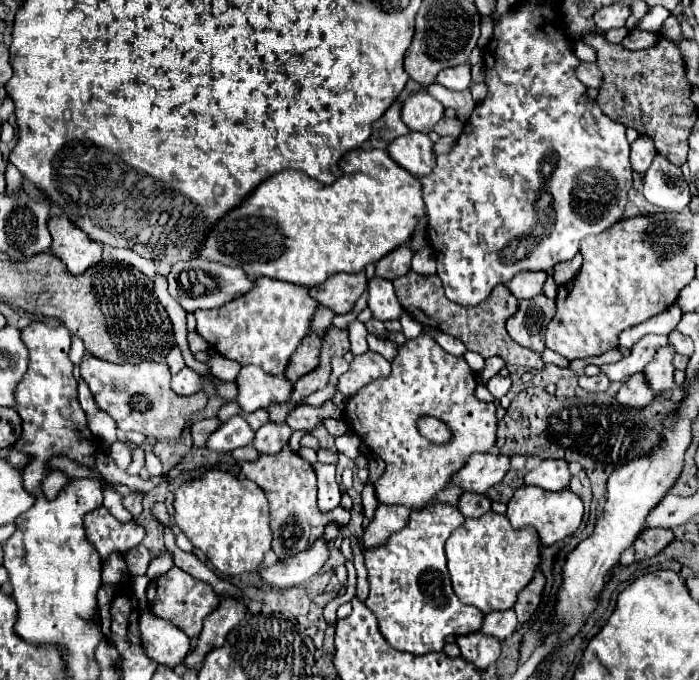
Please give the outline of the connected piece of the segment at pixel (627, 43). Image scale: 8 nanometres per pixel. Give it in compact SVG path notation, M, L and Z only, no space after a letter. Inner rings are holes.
M633 30L629 32L629 36L621 42L625 48L629 50L643 50L643 48L651 48L655 46L655 42L659 40L657 32L647 32L647 30Z

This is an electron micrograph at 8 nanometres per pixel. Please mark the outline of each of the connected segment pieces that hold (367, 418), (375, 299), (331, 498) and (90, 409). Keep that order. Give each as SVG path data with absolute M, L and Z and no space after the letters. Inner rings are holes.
M423 330L417 338L407 340L403 346L397 348L397 356L391 360L391 374L385 380L375 380L369 386L363 386L357 394L353 394L343 410L343 418L347 420L349 428L361 438L369 450L385 462L385 472L375 482L377 500L383 504L401 504L409 508L423 508L439 490L445 488L447 480L453 472L461 470L467 458L475 452L491 452L497 442L497 418L495 418L495 404L487 404L475 398L477 376L465 362L465 358L457 358L447 354L435 340L431 330ZM419 416L433 416L447 424L451 430L451 440L435 446L427 438L417 432L417 418Z
M375 276L369 282L369 308L377 320L395 320L403 312L403 308L397 302L395 290L391 280Z
M317 462L315 466L317 472L317 486L319 486L319 510L331 512L339 506L341 500L341 490L335 480L335 466L327 466Z
M79 380L79 402L85 410L89 430L99 440L103 440L107 444L117 442L117 424L115 424L115 420L105 410L99 410L99 406L95 406L93 394L89 392L89 386L83 380Z

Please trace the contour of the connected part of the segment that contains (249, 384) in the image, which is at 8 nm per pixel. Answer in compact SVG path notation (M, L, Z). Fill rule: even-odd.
M243 366L235 384L239 390L235 402L243 414L285 402L293 390L293 384L285 376L269 376L259 366Z

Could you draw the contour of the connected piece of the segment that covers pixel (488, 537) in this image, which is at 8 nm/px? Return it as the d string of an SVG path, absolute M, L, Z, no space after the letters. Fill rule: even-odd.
M487 512L481 518L465 520L465 524L459 526L445 544L447 568L457 598L485 614L513 608L517 592L523 590L535 574L539 564L539 546L535 528L527 526L515 530L503 514Z

